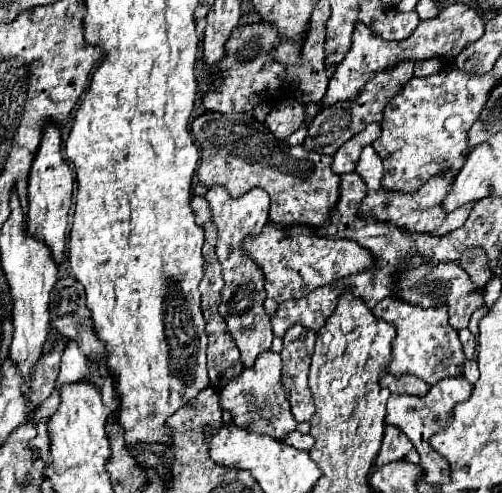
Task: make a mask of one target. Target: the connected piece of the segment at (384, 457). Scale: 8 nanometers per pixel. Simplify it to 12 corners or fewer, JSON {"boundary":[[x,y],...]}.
{"boundary":[[385,425],[379,467],[405,457],[413,445],[395,425]]}

